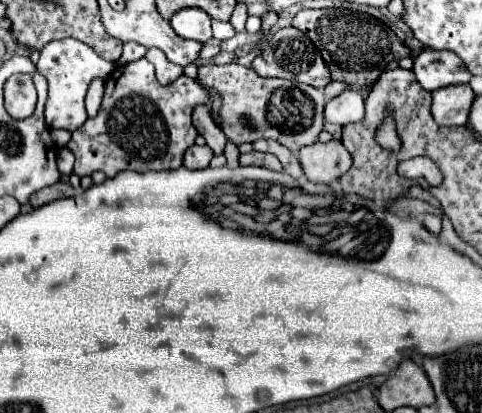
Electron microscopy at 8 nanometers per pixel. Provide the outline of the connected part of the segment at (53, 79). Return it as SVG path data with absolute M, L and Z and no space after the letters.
M76 39L52 41L40 51L38 71L48 79L48 101L46 101L46 123L50 129L78 129L88 117L84 109L84 97L94 79L106 79L114 69L114 63L102 59L92 49Z

